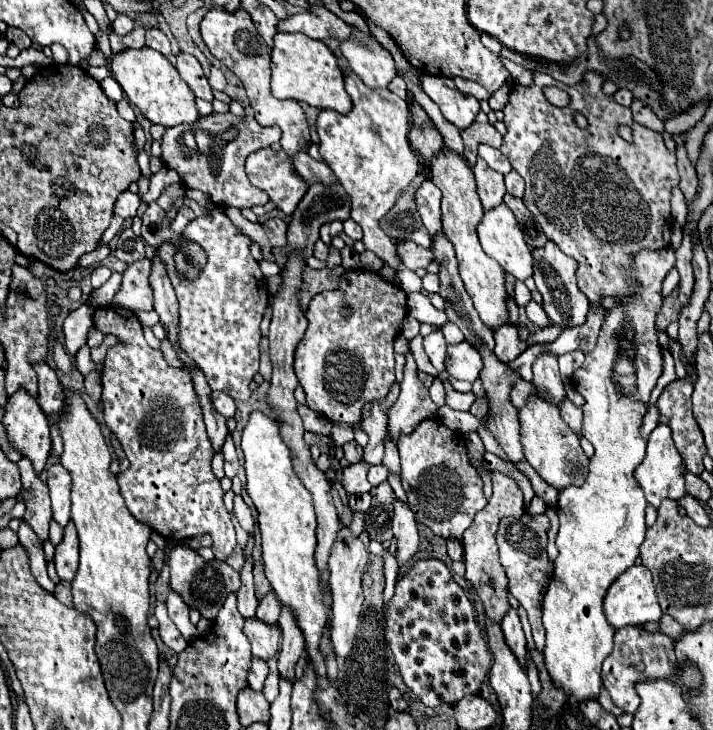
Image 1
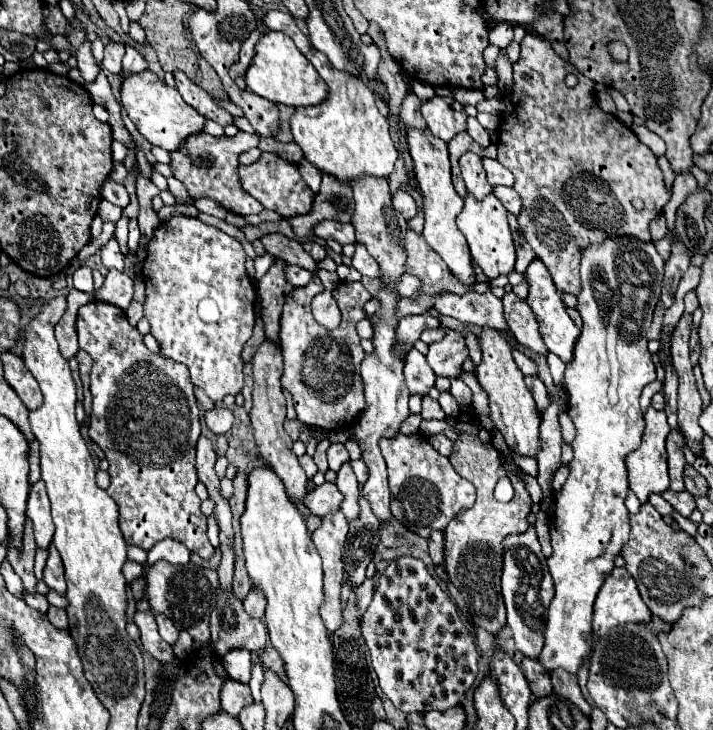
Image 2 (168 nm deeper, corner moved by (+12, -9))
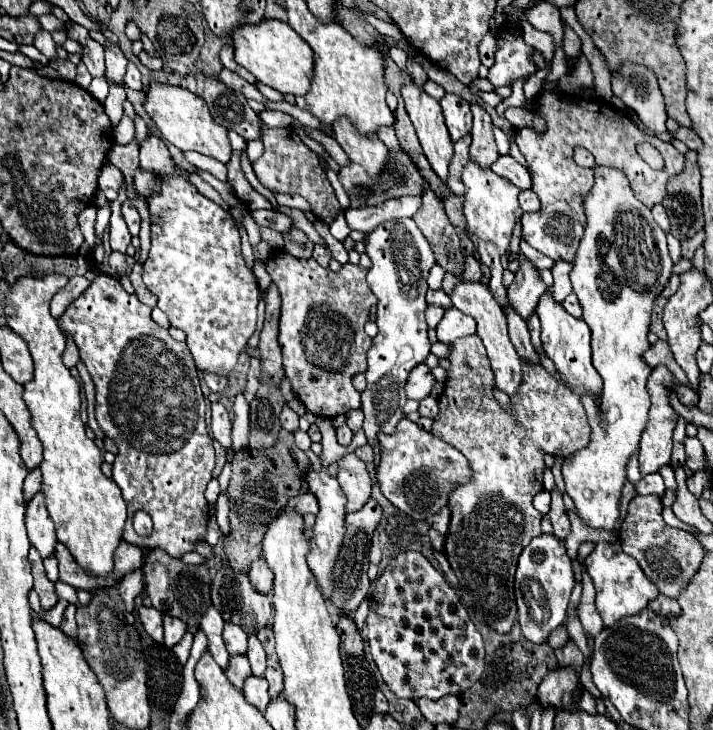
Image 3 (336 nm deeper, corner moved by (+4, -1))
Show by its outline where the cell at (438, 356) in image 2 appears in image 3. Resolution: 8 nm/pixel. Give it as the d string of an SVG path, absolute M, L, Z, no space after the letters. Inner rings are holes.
M448 307L444 311L442 321L436 327L438 341L442 341L446 345L452 343L458 337L466 337L466 335L472 335L472 333L476 333L476 321L456 307Z

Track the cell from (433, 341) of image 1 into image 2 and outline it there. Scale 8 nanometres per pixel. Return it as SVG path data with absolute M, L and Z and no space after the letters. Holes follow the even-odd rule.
M412 349L408 353L406 365L404 365L404 377L410 393L420 393L420 395L428 395L428 389L436 381L436 375L432 373L432 369L428 369L426 355L422 355L418 349Z

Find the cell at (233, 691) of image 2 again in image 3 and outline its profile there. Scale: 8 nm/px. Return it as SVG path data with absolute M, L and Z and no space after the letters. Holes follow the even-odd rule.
M230 657L228 659L228 667L226 667L226 677L230 679L230 683L238 689L242 689L244 679L250 675L250 665L248 665L248 657Z

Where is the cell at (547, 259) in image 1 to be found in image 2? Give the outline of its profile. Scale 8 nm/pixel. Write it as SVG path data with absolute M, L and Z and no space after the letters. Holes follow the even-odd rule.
M534 259L530 263L530 267L526 269L524 273L526 281L528 281L528 305L532 307L536 319L538 319L538 325L540 325L540 333L542 333L542 339L548 347L548 351L556 353L564 363L570 363L572 361L572 351L574 351L574 341L578 339L580 331L578 327L574 325L574 321L570 319L568 311L566 311L566 305L562 301L562 295L558 293L554 281L552 281L552 275L548 273L546 265L540 261L540 259Z

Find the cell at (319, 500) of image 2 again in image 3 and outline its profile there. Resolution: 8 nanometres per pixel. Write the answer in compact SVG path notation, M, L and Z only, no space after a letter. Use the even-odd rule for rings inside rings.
M304 493L304 495L296 495L292 497L292 501L288 501L286 505L286 511L296 511L296 513L318 513L318 503L316 503L316 497L312 493Z

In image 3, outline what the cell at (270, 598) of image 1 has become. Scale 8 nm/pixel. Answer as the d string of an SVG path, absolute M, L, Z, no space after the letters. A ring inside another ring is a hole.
M262 557L256 559L256 561L252 561L252 567L250 567L248 575L250 575L250 581L256 587L256 591L260 591L264 595L268 595L272 591L274 573L272 573L272 569L268 567L268 563Z

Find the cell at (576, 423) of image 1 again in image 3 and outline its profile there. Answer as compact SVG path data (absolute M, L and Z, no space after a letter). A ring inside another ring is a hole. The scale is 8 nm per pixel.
M508 305L508 309L504 309L506 313L506 321L508 321L508 335L510 335L510 341L512 345L516 347L518 355L524 359L524 361L530 361L530 363L540 363L538 361L538 355L532 347L532 341L530 341L530 333L526 329L526 321Z

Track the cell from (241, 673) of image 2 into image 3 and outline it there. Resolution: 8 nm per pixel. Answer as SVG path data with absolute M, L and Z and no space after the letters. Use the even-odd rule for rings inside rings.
M224 623L224 631L222 631L222 639L226 643L226 649L230 655L246 655L246 643L248 637L244 633L244 629L240 629L238 625L232 623Z

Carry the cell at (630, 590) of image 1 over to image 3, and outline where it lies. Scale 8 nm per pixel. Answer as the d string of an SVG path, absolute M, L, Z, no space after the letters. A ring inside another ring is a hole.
M600 541L600 543L596 543L596 549L586 557L586 569L588 569L588 575L594 581L596 609L598 609L606 627L614 625L620 617L640 613L642 609L646 609L646 605L652 599L658 597L656 585L652 581L648 581L644 571L640 569L638 561L622 551L618 541L612 541L612 543Z

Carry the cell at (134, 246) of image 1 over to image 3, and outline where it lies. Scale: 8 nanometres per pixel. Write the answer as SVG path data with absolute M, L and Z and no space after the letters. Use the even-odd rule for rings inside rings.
M122 183L118 199L112 203L112 217L110 217L110 247L120 253L126 253L126 247L130 245L130 239L132 239L132 235L120 215L120 201L124 201L124 199L126 199L126 183Z

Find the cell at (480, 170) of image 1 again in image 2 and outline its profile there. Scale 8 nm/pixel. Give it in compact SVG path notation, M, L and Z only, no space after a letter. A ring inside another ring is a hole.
M464 153L460 157L460 169L462 169L462 179L466 183L466 189L476 197L476 201L482 201L484 197L488 197L488 193L492 193L492 185L488 185L488 179L478 155Z

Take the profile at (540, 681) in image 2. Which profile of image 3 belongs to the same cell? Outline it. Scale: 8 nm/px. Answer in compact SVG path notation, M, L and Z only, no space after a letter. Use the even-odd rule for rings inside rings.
M560 625L560 627L556 627L552 633L550 633L550 637L548 637L548 643L550 643L550 647L552 649L558 649L558 647L564 647L566 643L570 641L570 635L566 633L566 629L564 629L564 625Z

